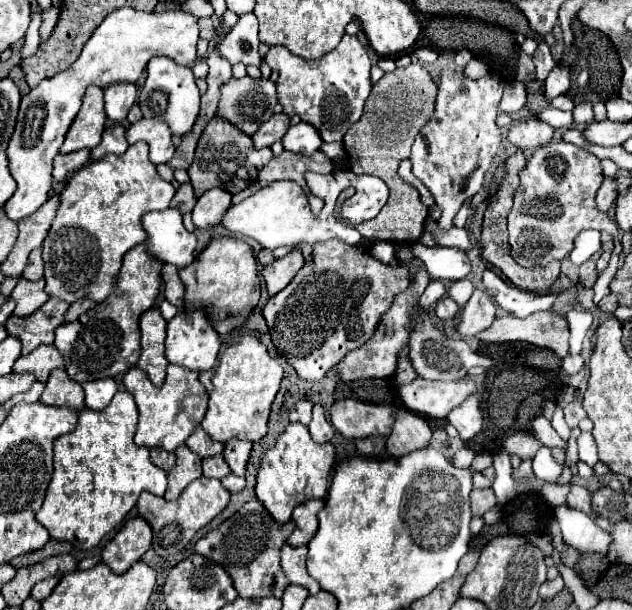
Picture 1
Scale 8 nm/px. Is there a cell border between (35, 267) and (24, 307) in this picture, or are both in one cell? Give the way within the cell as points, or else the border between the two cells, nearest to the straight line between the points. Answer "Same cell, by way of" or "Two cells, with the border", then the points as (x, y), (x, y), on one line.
Two cells, with the border (22, 277), (26, 278), (26, 280), (31, 281), (40, 280), (40, 278), (44, 277)

